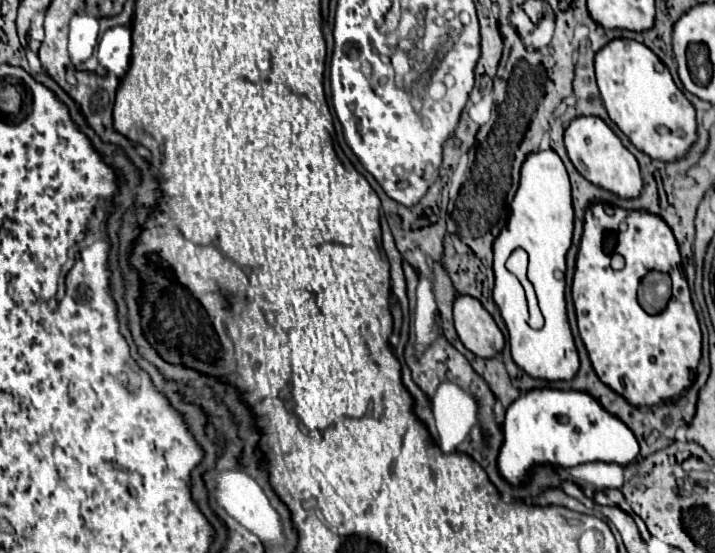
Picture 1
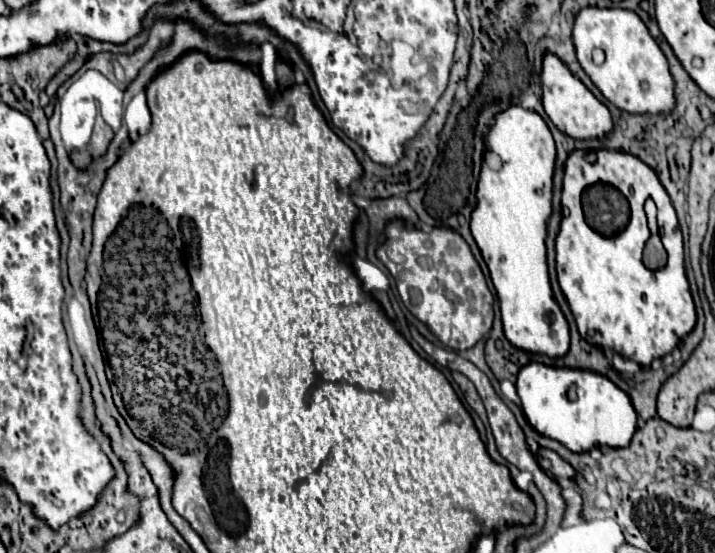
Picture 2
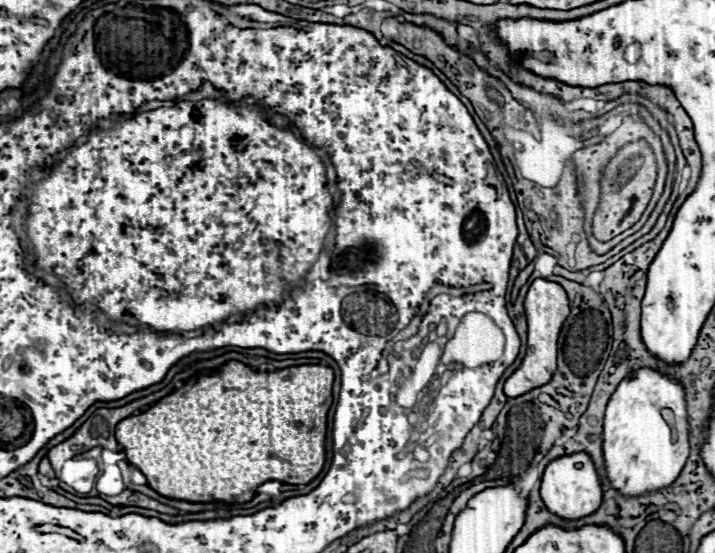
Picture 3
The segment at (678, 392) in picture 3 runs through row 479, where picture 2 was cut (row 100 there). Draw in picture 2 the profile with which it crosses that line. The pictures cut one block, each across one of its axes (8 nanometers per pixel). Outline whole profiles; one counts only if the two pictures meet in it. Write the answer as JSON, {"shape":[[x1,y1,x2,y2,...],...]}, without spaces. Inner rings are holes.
{"shape":[[592,8,580,10,574,24,574,46,578,62,602,96,628,114,664,116,676,108,674,78,660,46,650,36,644,22,630,10],[600,48,606,56,604,64,594,64,592,52]]}

